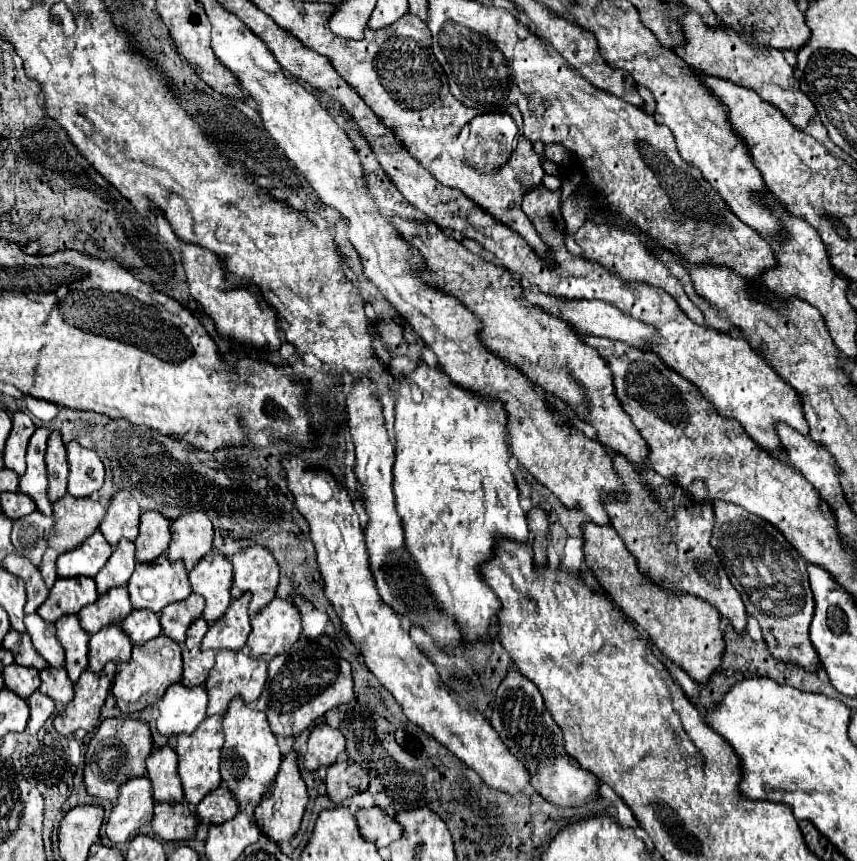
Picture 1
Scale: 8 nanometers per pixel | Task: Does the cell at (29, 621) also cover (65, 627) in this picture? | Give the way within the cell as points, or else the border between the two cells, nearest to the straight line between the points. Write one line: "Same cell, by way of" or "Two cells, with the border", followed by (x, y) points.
Two cells, with the border (55, 623), (56, 638), (58, 639), (59, 645), (62, 645), (65, 657), (64, 668)

